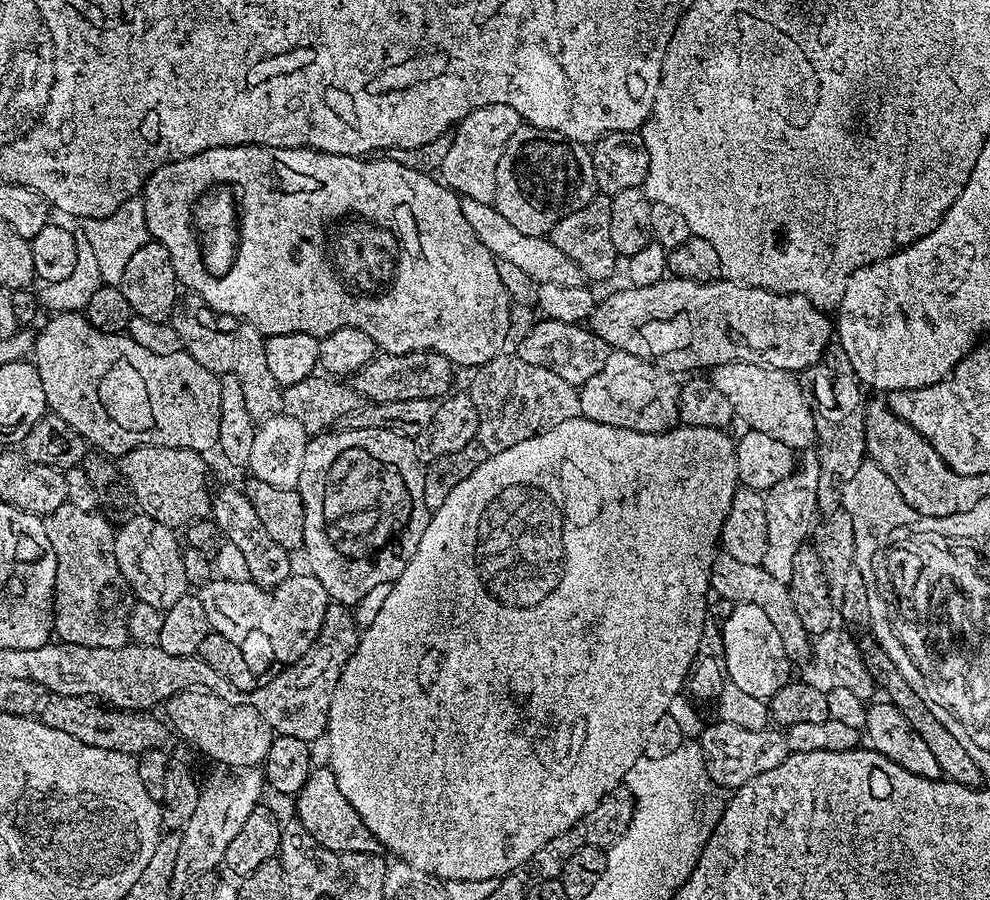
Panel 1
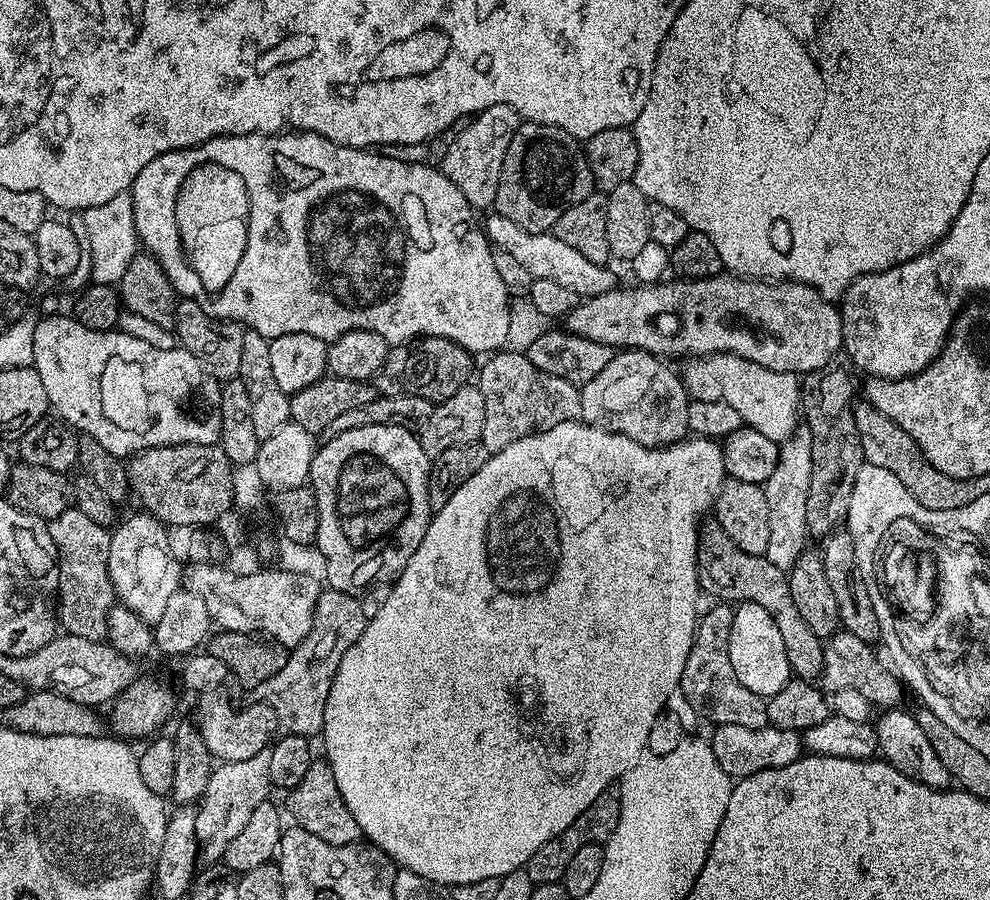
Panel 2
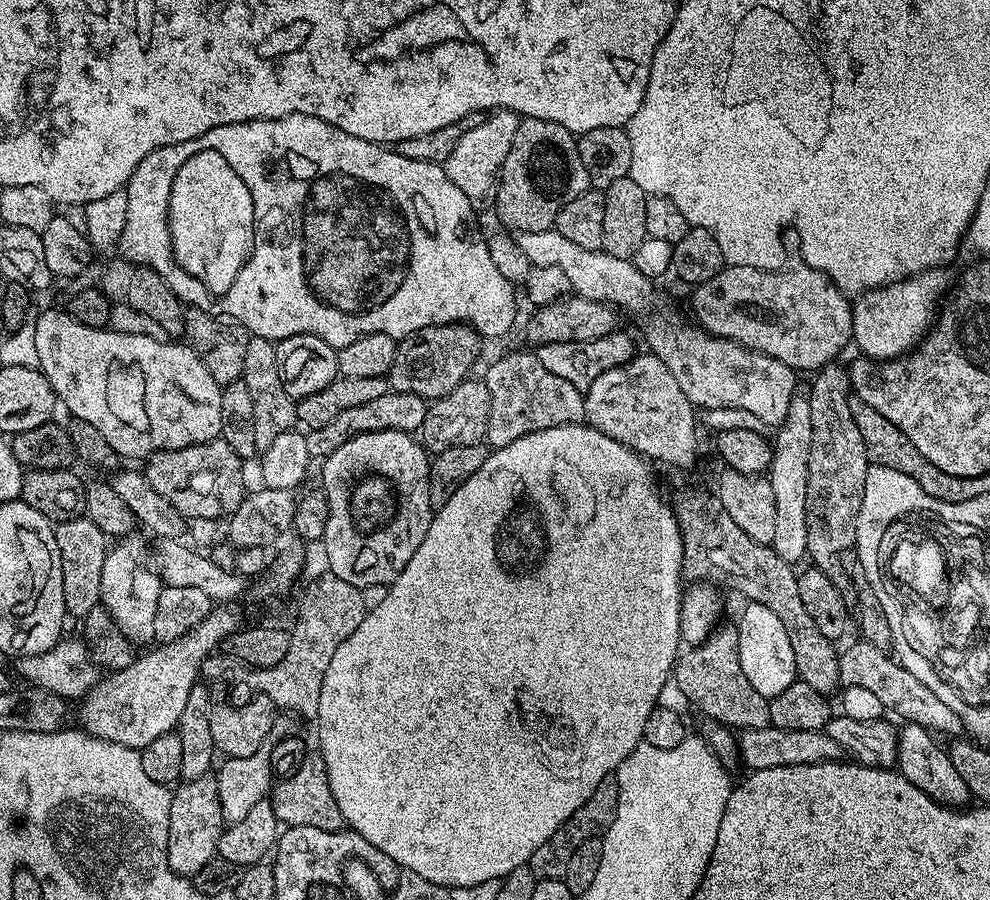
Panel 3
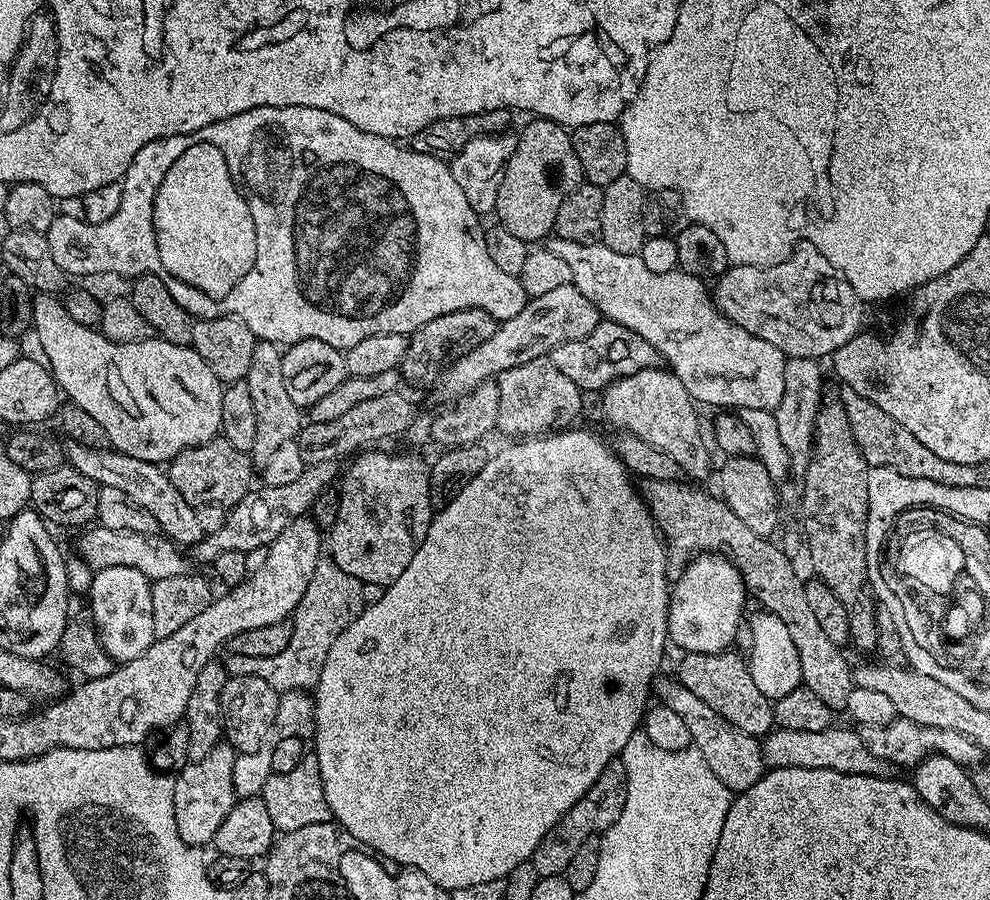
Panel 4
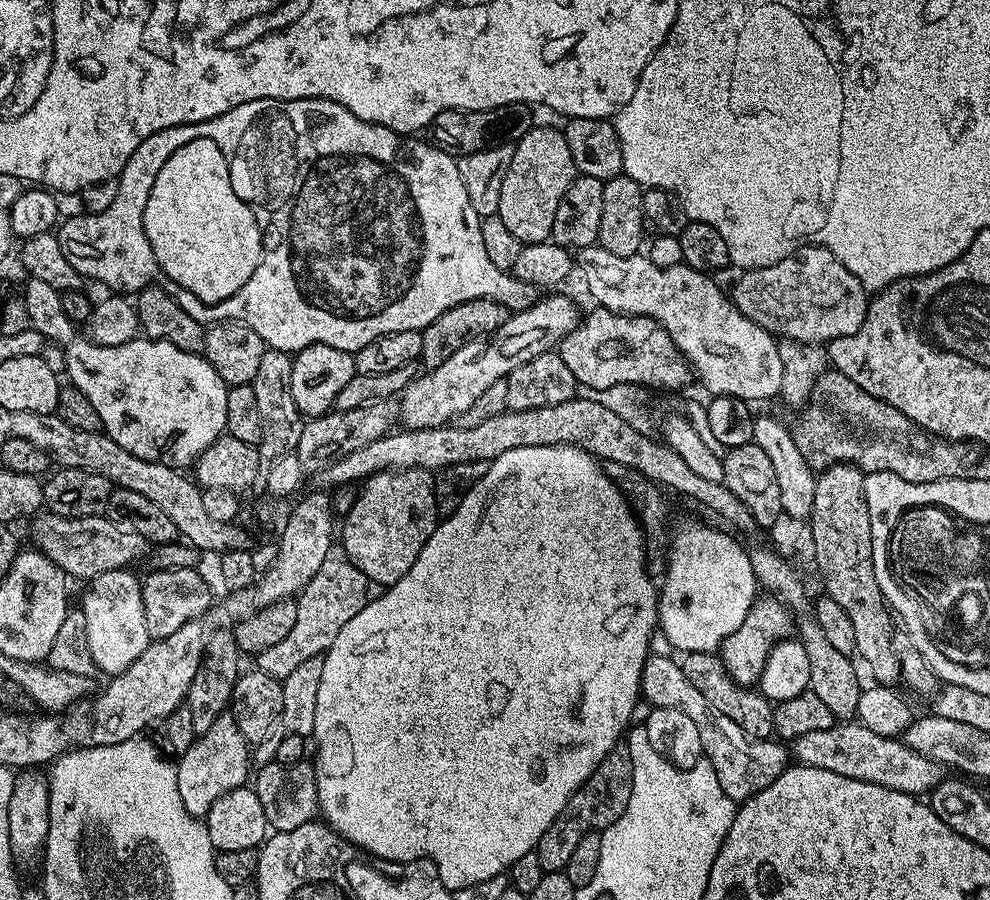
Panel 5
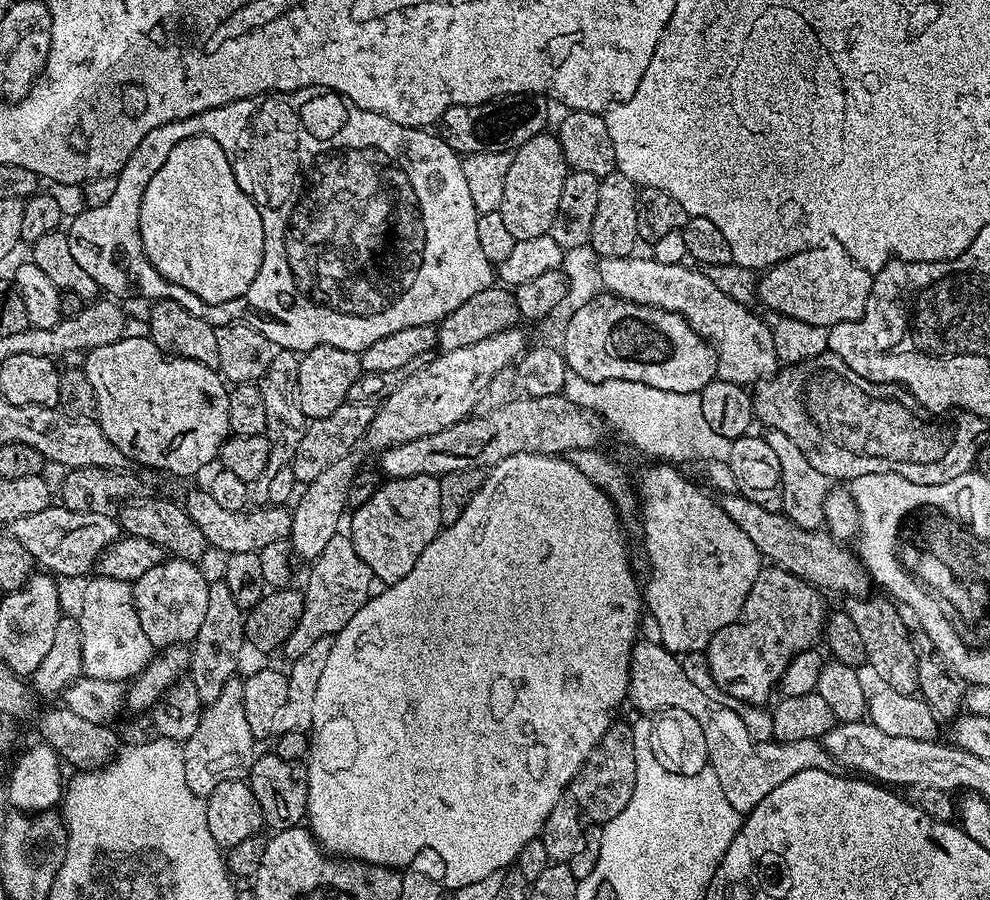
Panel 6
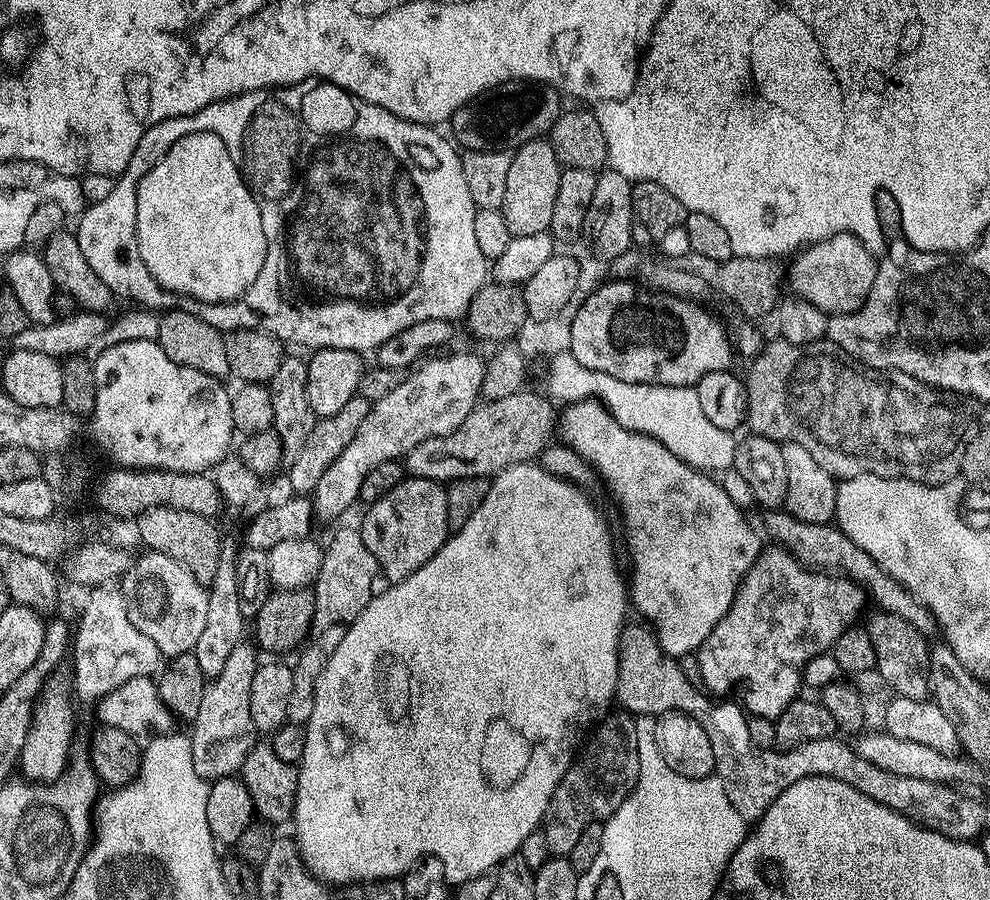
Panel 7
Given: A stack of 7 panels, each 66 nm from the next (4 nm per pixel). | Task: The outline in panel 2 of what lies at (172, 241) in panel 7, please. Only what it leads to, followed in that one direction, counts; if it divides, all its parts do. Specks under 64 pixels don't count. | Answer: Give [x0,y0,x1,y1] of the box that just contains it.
[176,164,248,293]

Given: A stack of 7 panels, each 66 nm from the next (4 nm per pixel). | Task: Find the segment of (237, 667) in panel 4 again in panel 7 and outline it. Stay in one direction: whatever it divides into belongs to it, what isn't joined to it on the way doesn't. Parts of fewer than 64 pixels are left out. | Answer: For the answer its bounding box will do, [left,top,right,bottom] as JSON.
[310,527,380,632]

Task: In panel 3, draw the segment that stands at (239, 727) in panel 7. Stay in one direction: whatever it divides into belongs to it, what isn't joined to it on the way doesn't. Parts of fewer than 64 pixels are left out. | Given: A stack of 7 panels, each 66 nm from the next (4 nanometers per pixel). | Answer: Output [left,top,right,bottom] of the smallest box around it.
[168,775,226,878]

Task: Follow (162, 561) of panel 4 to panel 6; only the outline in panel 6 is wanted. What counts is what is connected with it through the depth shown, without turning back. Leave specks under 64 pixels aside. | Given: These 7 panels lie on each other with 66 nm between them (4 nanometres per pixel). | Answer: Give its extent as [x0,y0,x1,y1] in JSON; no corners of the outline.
[10,506,122,577]

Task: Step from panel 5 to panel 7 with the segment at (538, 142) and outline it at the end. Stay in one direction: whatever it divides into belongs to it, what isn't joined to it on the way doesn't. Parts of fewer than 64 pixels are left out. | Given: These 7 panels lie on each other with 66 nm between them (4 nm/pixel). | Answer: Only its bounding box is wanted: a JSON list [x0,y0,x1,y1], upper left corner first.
[500,139,562,236]

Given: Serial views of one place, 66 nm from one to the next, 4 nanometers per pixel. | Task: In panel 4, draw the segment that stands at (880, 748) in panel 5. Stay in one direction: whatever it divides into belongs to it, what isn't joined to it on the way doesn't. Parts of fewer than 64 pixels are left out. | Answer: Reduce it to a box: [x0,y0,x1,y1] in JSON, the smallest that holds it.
[762,726,890,776]

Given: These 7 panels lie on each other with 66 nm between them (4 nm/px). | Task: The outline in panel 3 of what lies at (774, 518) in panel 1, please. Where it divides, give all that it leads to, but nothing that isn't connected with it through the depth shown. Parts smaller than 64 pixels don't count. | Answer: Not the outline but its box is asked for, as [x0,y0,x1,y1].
[766,395,814,565]

